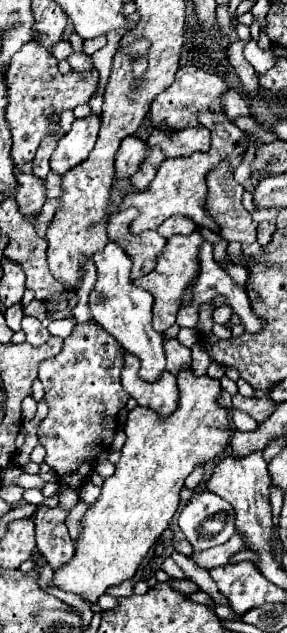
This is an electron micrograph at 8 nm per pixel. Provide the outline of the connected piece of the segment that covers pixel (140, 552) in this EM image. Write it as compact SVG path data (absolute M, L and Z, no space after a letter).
M190 368L180 370L178 376L178 390L180 390L180 404L178 410L168 416L168 420L156 420L148 408L134 408L128 412L126 422L126 444L122 448L122 458L116 464L116 472L104 480L102 492L98 500L86 510L82 518L82 532L76 540L76 552L72 560L58 570L54 570L54 578L50 580L50 586L56 586L64 592L78 594L82 600L96 604L102 594L110 586L118 586L124 580L130 580L138 566L142 564L148 550L156 544L156 540L162 536L162 532L168 528L178 502L180 502L180 490L184 488L186 476L200 464L206 464L208 460L216 458L230 442L232 430L230 430L230 416L228 410L222 410L216 402L220 390L220 382L208 376L196 378Z

